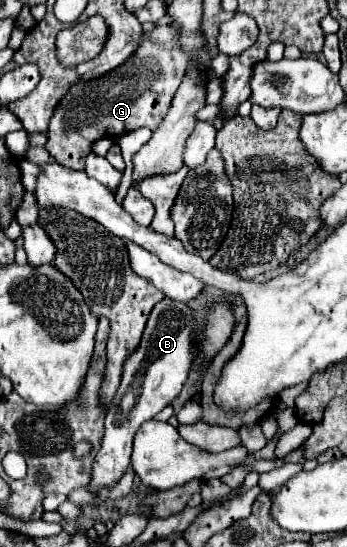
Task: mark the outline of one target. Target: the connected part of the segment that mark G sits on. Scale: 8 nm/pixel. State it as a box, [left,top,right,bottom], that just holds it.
[45,26,189,170]

